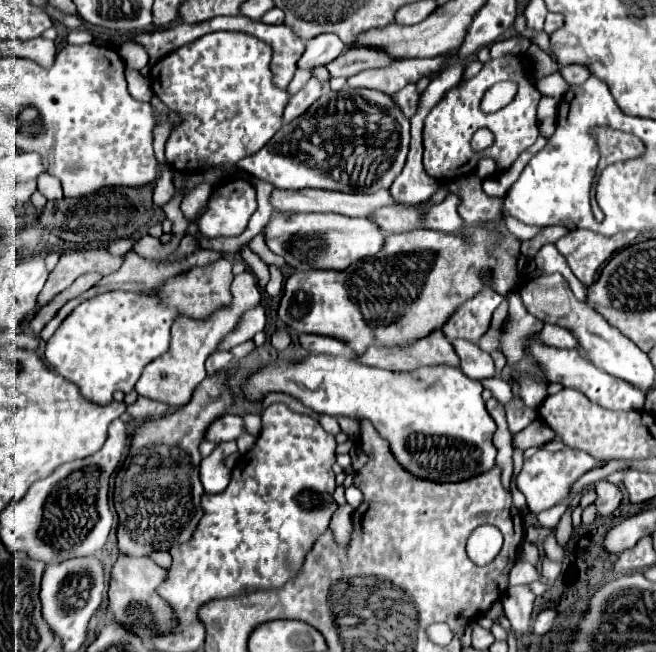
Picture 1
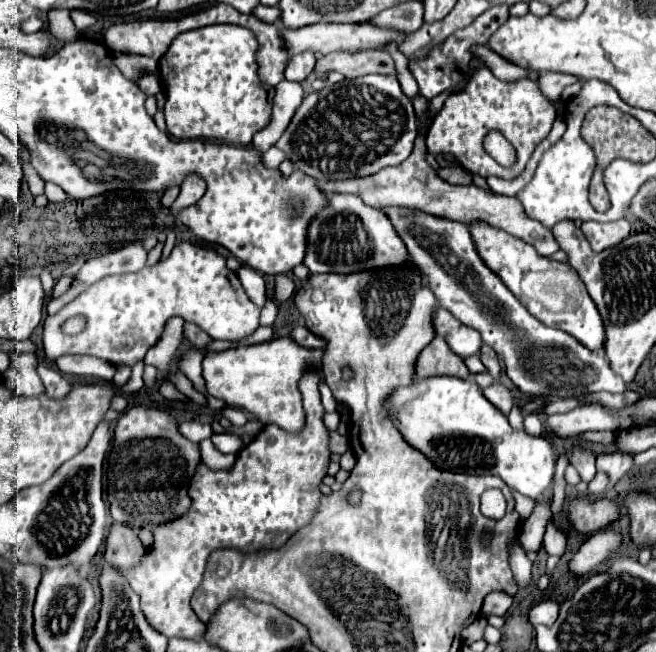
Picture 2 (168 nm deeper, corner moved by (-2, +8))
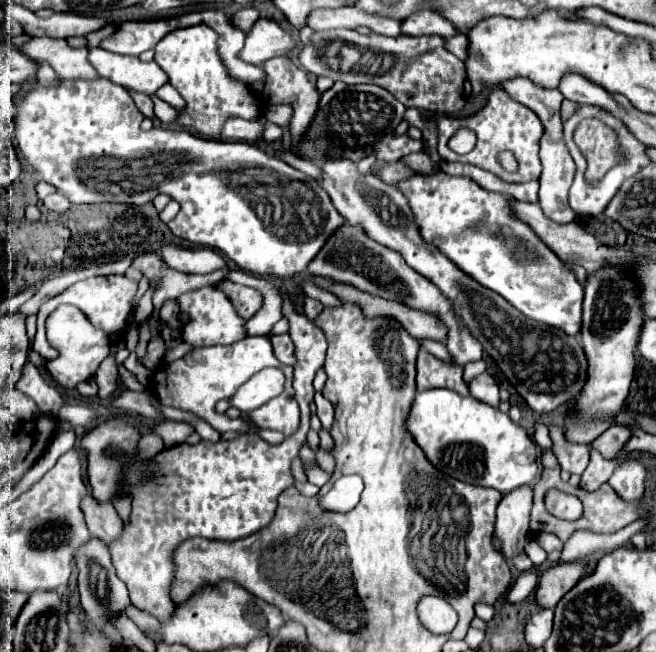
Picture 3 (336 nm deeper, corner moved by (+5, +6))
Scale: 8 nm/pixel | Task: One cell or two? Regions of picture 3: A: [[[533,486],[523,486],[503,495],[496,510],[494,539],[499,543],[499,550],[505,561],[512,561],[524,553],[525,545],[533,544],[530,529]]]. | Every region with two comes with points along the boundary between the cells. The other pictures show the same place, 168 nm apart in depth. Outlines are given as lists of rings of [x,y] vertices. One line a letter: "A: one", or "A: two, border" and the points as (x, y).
A: one

